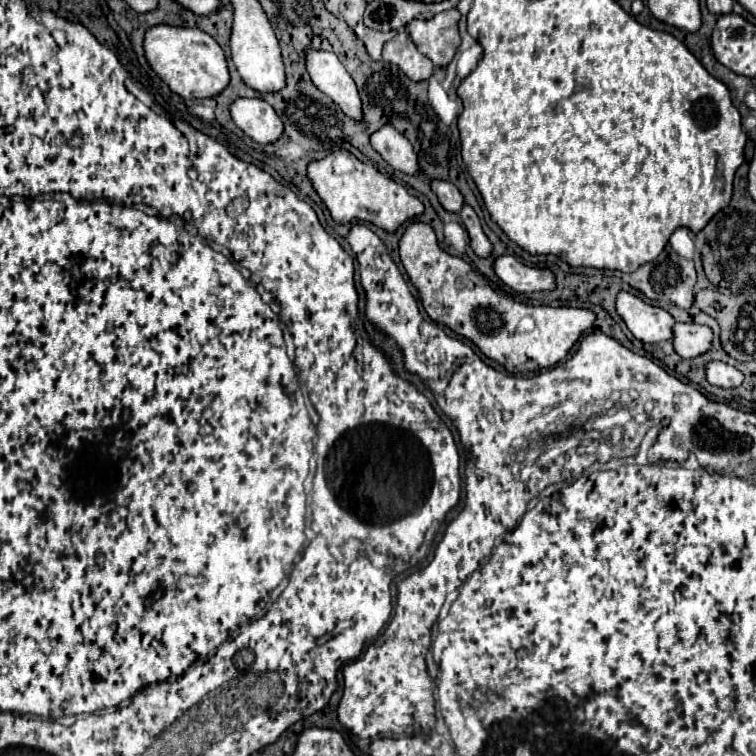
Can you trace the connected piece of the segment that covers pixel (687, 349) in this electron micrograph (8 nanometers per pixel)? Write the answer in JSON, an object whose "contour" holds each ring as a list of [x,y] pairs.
{"contour":[[[677,323],[673,347],[681,357],[699,357],[711,349],[713,331],[707,325],[695,323]]]}

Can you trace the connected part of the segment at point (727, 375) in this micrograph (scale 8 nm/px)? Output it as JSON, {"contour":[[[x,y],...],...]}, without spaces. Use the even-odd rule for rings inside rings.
{"contour":[[[719,361],[709,363],[705,373],[707,373],[707,381],[711,385],[723,387],[723,389],[739,387],[743,383],[743,379],[745,379],[745,375],[739,369],[735,369],[733,365],[727,365],[727,363],[719,363]]]}

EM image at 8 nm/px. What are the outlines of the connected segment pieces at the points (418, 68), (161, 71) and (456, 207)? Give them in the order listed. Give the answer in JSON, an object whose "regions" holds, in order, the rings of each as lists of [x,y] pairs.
{"regions":[[[[399,31],[385,45],[383,59],[389,63],[395,63],[413,81],[427,81],[433,75],[433,63],[429,61],[429,57],[419,53],[417,45],[413,43],[407,31]]],[[[155,25],[145,33],[145,55],[153,71],[183,99],[209,99],[219,95],[231,81],[221,45],[201,29]]],[[[431,181],[431,189],[437,193],[441,205],[451,211],[451,213],[459,213],[461,207],[465,205],[465,199],[463,195],[459,193],[459,189],[449,183],[449,181]]]]}

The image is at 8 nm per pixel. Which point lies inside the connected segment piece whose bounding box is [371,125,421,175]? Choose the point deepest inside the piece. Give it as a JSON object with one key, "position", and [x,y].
{"position":[397,150]}

